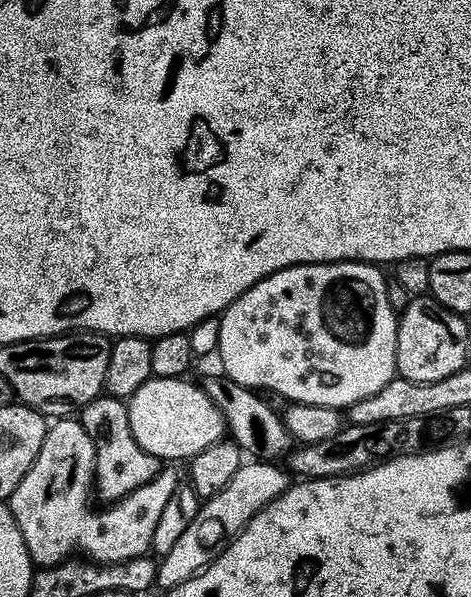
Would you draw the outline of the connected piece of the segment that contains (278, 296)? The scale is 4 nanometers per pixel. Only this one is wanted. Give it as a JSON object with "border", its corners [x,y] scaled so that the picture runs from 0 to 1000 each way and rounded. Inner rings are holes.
{"border":[[[650,439],[637,446],[597,449],[537,476],[495,509],[473,518],[463,528],[465,536],[465,585],[461,601],[473,611],[471,625],[495,635],[503,643],[527,647],[544,657],[592,657],[609,667],[611,675],[645,673],[648,677],[682,677],[735,683],[792,663],[792,657],[809,657],[826,637],[841,631],[839,591],[843,590],[843,549],[847,536],[843,521],[826,509],[822,494],[822,466],[811,459],[803,444],[783,439]]]}

